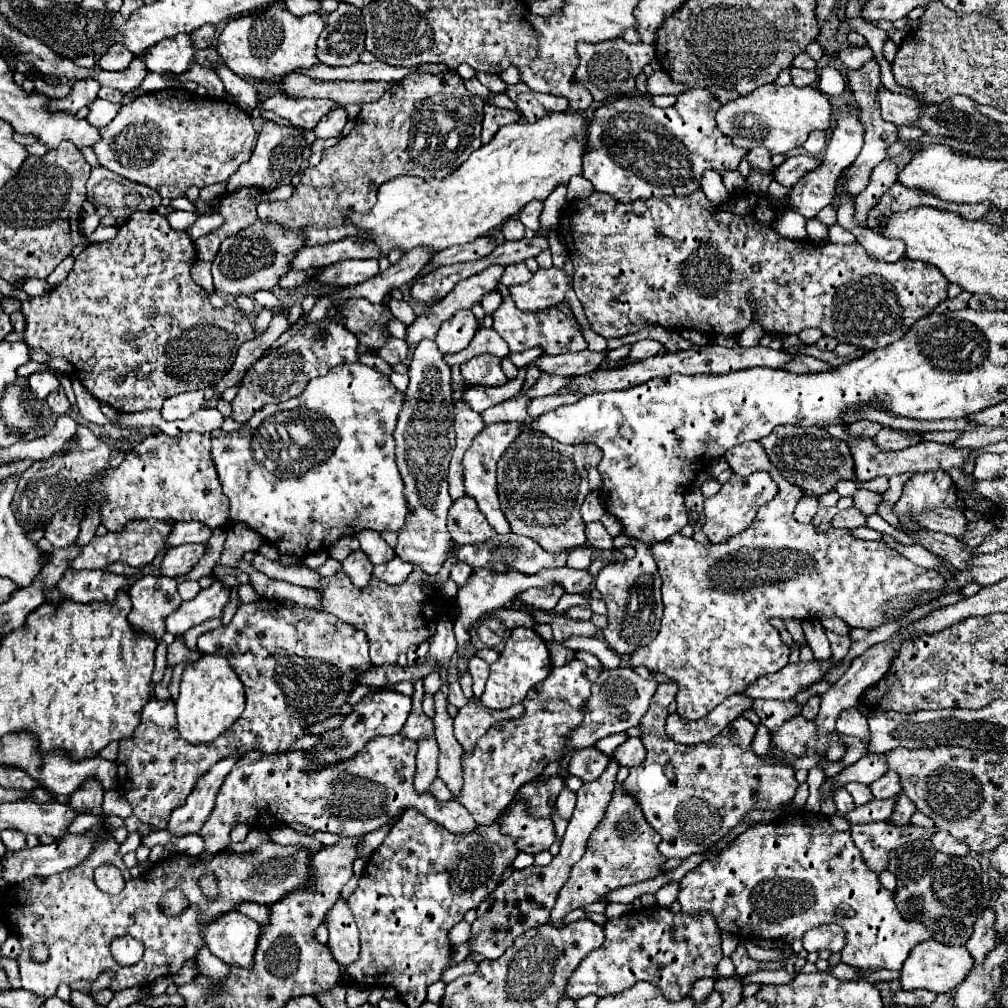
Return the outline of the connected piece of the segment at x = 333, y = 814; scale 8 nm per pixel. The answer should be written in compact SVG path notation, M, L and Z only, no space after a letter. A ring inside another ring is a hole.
M401 734L377 736L355 756L327 764L325 768L319 768L317 760L303 750L283 752L277 756L249 752L249 756L241 756L225 776L217 792L213 814L199 832L205 840L205 850L211 854L223 852L229 846L231 830L237 824L247 824L249 828L259 830L303 824L315 832L333 832L357 838L389 824L393 818L401 816L405 808L417 808L423 816L449 832L471 832L477 822L457 800L441 802L429 796L429 792L419 794L415 790L415 754L417 742ZM309 764L313 770L305 770Z

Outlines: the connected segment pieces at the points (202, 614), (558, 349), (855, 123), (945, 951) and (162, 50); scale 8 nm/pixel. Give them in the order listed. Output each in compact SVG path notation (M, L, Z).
M213 580L213 584L201 590L193 600L181 602L179 610L167 618L167 632L177 636L205 620L221 618L229 600L231 600L231 586Z
M499 284L497 292L503 296L503 304L493 312L493 328L497 330L499 336L503 336L511 352L525 352L535 346L541 346L545 354L563 354L563 352L575 352L587 348L587 342L577 326L575 314L567 302L537 312L525 312L515 306L507 286Z
M843 104L837 112L837 126L829 138L829 144L821 156L821 164L813 170L809 170L791 190L789 194L789 204L791 208L805 216L805 218L815 218L815 214L829 206L829 200L833 200L833 184L837 182L837 176L859 156L861 148L863 148L863 136L865 136L865 128L861 122L861 106L859 104Z
M929 940L929 942L917 944L911 950L907 962L901 968L899 984L901 984L901 990L931 990L935 994L941 994L959 986L965 980L965 976L971 972L971 968L973 968L973 958L969 956L965 946L953 948L953 946L945 946L941 942Z
M183 32L173 40L163 40L161 44L157 44L157 48L153 48L149 56L145 56L145 62L149 72L183 74L193 66L195 54L197 54L197 48L193 48L191 34Z

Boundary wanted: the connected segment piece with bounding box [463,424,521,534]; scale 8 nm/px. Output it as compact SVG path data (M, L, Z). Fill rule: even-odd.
M493 424L487 426L471 444L471 448L465 452L463 458L463 486L465 486L465 494L477 500L477 506L481 512L487 514L489 524L499 532L499 534L507 534L511 528L499 508L499 500L497 500L497 482L495 482L495 470L497 470L497 462L501 458L501 454L509 448L509 444L521 434L521 424Z

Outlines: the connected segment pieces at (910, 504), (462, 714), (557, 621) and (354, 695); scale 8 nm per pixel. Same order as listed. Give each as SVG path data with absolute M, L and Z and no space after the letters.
M945 470L917 472L911 476L911 480L905 482L903 494L893 506L893 512L903 524L903 530L911 534L925 528L907 514L929 512L937 508L955 508L955 504L957 504L957 488Z
M469 702L463 708L459 708L455 716L455 734L457 740L465 750L473 748L477 738L481 738L495 722L505 718L517 718L521 714L523 706L511 706L507 710L491 710L481 702Z
M533 612L533 618L543 624L543 622L551 622L553 626L553 638L563 644L567 642L571 636L601 636L601 628L597 628L595 624L587 622L575 622L575 620L565 620L565 616L553 616L547 612Z
M360 685L351 694L349 694L348 703L352 706L356 705L364 696L369 693L378 692L386 688L370 688L364 685Z

